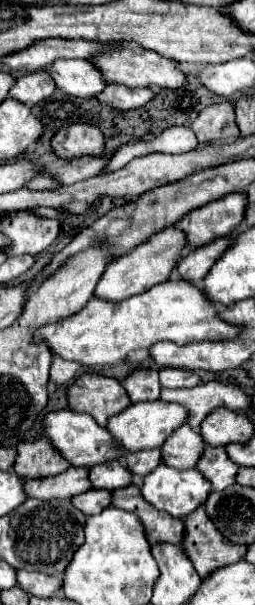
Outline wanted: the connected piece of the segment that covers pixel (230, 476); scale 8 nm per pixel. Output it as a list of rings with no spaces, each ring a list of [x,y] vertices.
[[[207,444],[197,470],[203,472],[203,476],[213,484],[213,490],[225,490],[227,486],[235,484],[235,474],[239,472],[239,466],[231,462],[223,446]]]

